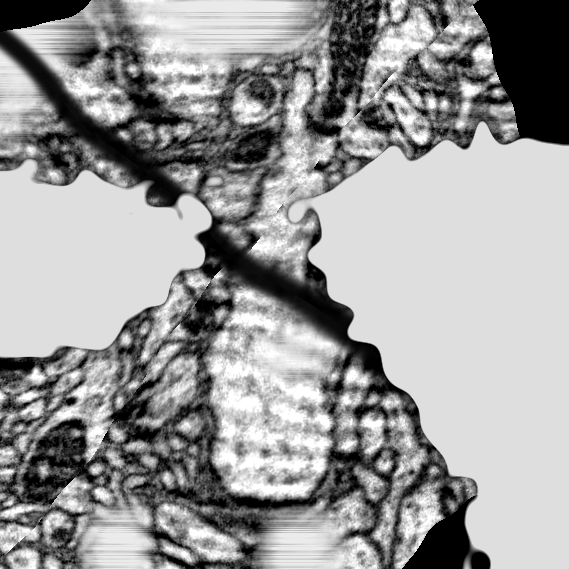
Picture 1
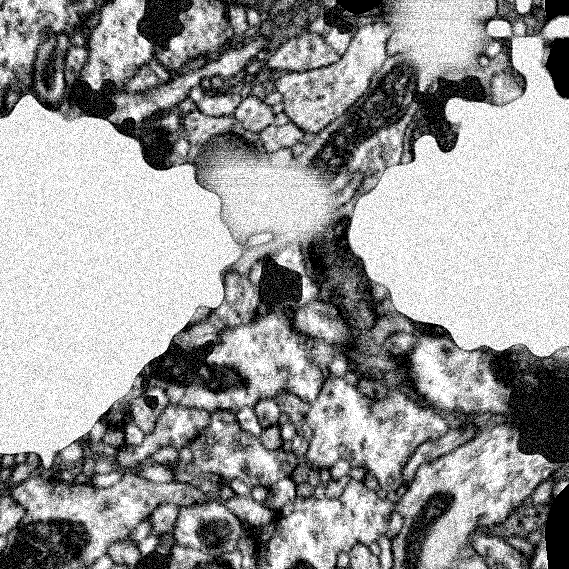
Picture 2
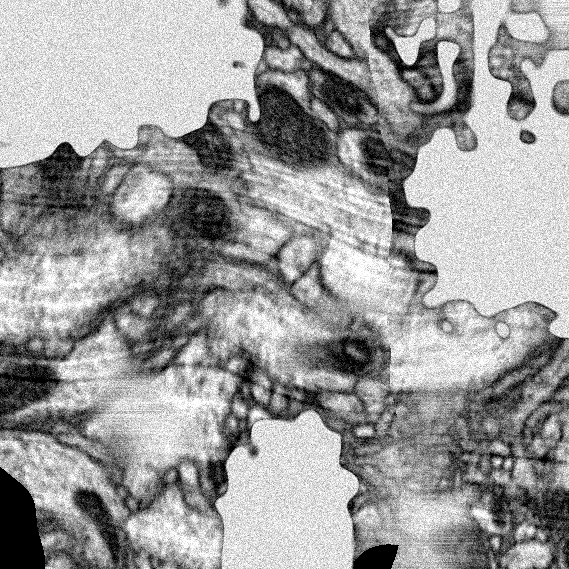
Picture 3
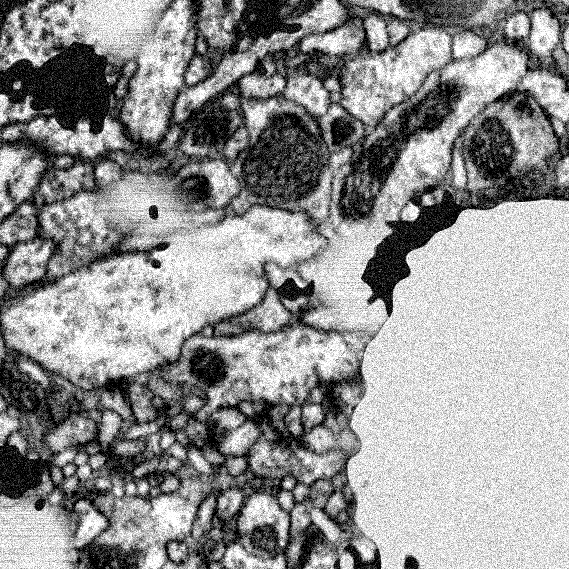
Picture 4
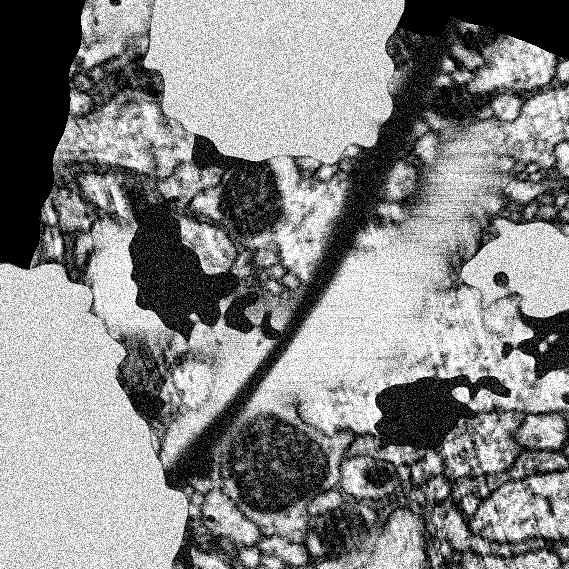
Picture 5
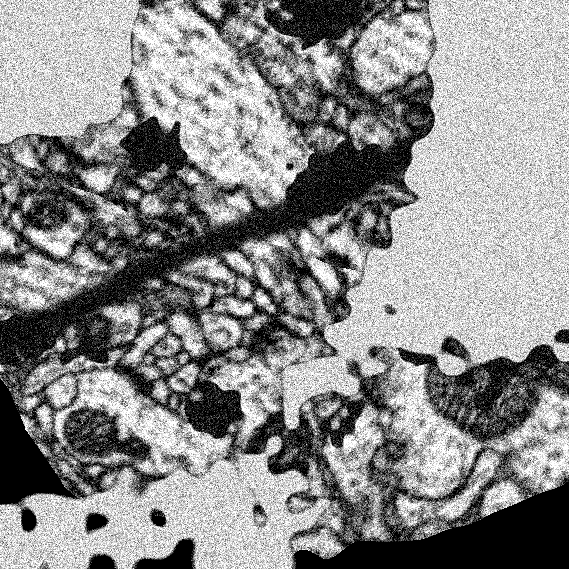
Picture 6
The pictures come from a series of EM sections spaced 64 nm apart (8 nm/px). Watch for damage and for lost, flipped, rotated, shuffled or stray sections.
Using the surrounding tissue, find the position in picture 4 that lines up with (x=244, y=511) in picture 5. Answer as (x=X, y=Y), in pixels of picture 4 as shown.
(x=298, y=105)

